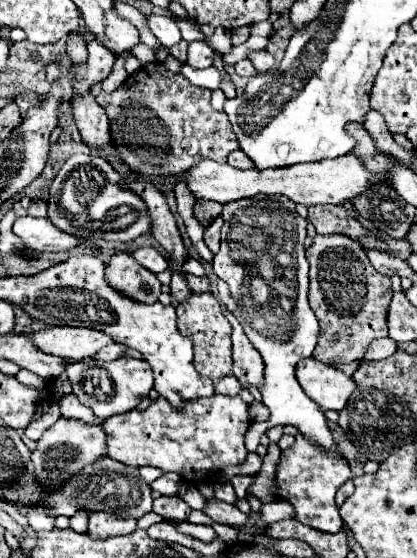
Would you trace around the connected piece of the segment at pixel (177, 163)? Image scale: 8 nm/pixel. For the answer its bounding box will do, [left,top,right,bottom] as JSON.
[96,62,238,176]

